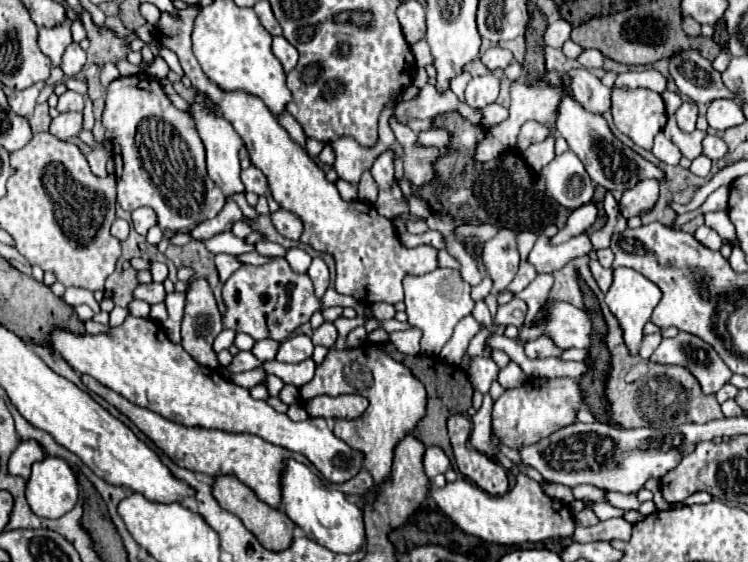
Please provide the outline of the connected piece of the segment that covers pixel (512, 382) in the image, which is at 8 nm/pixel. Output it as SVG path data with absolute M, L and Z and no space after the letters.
M510 360L508 366L500 370L498 384L500 384L502 388L518 388L518 386L524 384L524 382L526 382L526 374L522 372L522 368L520 368L514 360Z

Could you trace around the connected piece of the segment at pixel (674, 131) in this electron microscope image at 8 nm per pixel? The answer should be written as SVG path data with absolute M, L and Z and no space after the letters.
M674 114L668 115L664 134L680 148L680 152L682 152L686 158L694 160L696 156L702 154L702 140L706 138L706 132L702 132L702 130L696 130L696 132L690 132L690 134L680 132Z

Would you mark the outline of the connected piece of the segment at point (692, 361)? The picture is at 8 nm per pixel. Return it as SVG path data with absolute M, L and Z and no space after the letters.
M678 332L674 338L662 338L660 346L650 356L650 362L684 366L700 382L704 394L716 394L730 378L732 372L718 356L718 352L688 332Z

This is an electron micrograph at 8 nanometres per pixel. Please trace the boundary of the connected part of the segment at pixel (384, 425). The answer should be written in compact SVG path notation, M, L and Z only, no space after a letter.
M374 344L344 350L332 346L322 364L316 366L316 376L300 388L302 400L308 400L318 394L362 394L364 398L368 398L370 406L366 408L364 416L356 422L336 420L334 434L350 448L364 454L364 468L370 470L374 482L384 482L390 476L392 448L396 446L396 440L410 434L416 422L426 412L426 390L422 382L410 372L408 366L396 362Z

